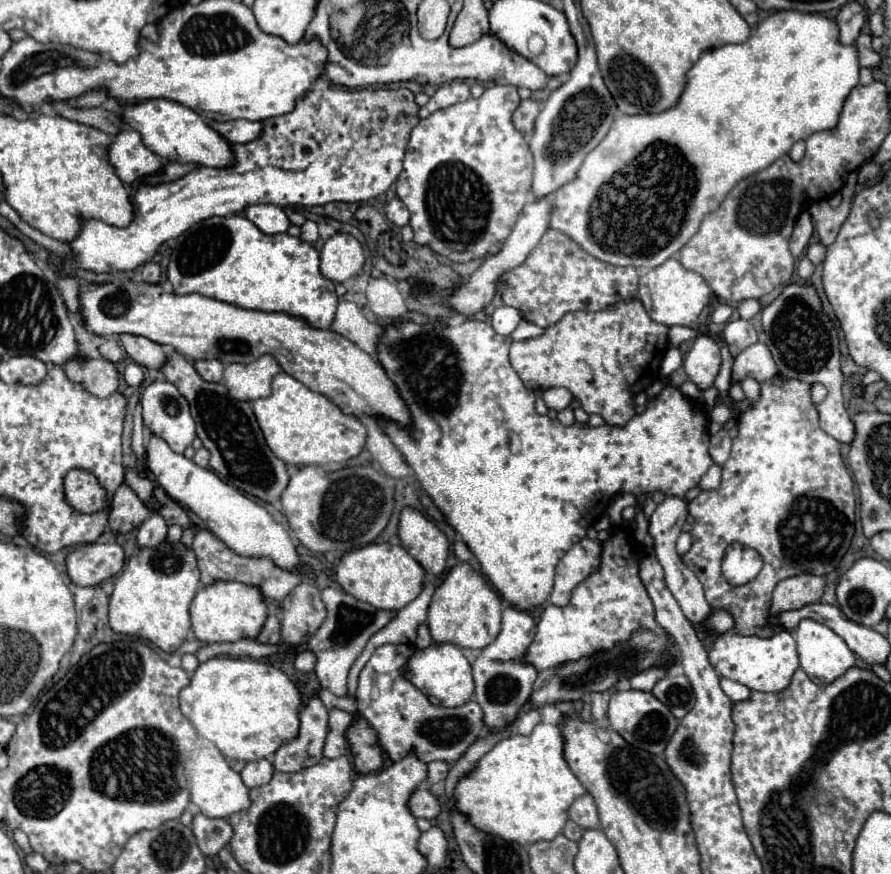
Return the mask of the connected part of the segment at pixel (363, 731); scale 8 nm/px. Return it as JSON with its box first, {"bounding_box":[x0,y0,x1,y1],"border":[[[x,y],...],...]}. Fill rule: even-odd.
{"bounding_box":[345,718,385,774],"border":[[[355,718],[355,722],[345,730],[345,740],[349,742],[353,766],[359,774],[371,774],[383,768],[385,760],[377,730],[365,718]]]}

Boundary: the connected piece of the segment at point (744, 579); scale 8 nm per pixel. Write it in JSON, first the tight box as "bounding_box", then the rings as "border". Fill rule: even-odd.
{"bounding_box":[721,542,763,586],"border":[[[733,542],[725,550],[721,572],[729,584],[743,586],[761,572],[761,566],[763,566],[763,560],[757,550],[747,548],[739,542]]]}

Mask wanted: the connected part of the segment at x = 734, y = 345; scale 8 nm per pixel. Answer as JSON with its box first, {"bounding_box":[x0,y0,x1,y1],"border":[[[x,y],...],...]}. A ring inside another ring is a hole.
{"bounding_box":[723,320,757,358],"border":[[[733,320],[725,326],[725,332],[723,332],[723,338],[729,346],[729,352],[731,356],[735,358],[739,352],[743,352],[747,346],[755,344],[757,342],[757,332],[755,328],[751,326],[751,322],[747,320]]]}

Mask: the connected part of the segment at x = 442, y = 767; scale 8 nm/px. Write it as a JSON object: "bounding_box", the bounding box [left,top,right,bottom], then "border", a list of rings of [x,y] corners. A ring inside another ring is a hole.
{"bounding_box":[427,762,449,784],"border":[[[431,762],[431,764],[427,764],[427,780],[429,780],[429,784],[445,780],[447,778],[447,770],[449,770],[449,766],[445,762]]]}

